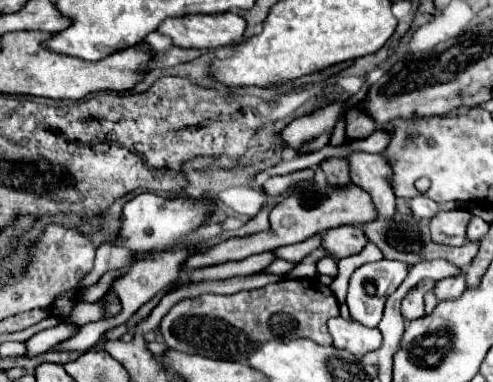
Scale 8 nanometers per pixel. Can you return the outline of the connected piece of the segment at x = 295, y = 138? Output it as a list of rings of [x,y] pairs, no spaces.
[[[332,103],[324,109],[314,111],[312,115],[304,115],[294,119],[284,131],[282,131],[282,141],[288,147],[298,147],[310,139],[316,139],[324,131],[332,131],[340,113],[342,113],[344,103]]]

